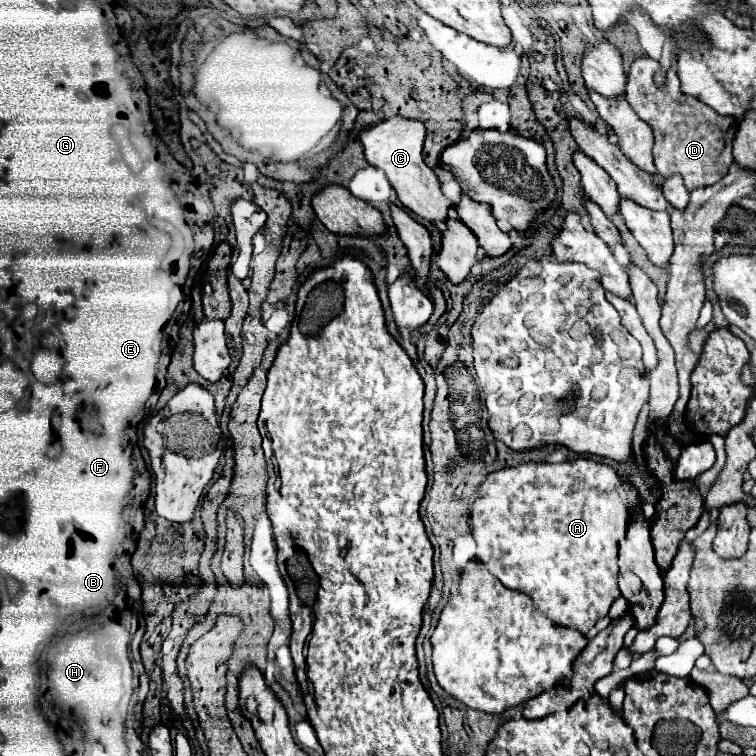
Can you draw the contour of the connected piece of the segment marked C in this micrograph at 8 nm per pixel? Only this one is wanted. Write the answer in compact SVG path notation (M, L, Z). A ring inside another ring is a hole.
M394 116L378 126L364 130L360 134L360 140L364 144L368 164L386 174L386 178L390 180L392 188L398 194L398 200L408 210L412 210L414 214L418 214L420 218L424 218L428 222L446 222L448 220L450 210L456 206L442 194L438 176L432 172L432 168L426 166L426 162L422 158L422 148L424 148L424 140L426 140L426 126L422 122Z

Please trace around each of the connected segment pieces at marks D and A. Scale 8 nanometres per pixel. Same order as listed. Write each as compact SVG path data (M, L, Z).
M642 56L632 62L626 82L626 100L634 112L654 130L654 164L658 172L682 176L684 182L700 182L700 188L722 180L722 176L726 176L724 162L726 170L732 162L732 140L736 132L734 120L710 112L706 104L690 96L682 96L682 92L678 94L678 78L674 78L674 66L668 72L668 82L658 88L654 84L654 74L658 70L660 64L656 60Z
M578 456L574 460L568 462L560 462L560 464L548 464L548 462L526 462L520 464L516 468L506 468L500 472L494 472L488 476L488 480L480 486L482 498L474 502L474 510L472 510L472 522L474 522L474 530L472 536L476 540L476 556L488 566L488 570L502 582L506 584L506 588L514 588L514 590L522 590L528 596L532 596L534 604L538 610L542 610L546 616L550 616L556 624L566 624L568 628L574 628L582 634L586 634L590 628L594 628L594 624L608 614L610 606L614 604L614 600L618 600L622 594L618 590L618 548L620 548L620 540L626 536L626 528L630 522L630 514L636 508L644 508L642 504L642 496L638 492L638 488L634 486L632 478L626 472L620 472L618 468L612 468L608 464L596 462L592 458L584 458Z

